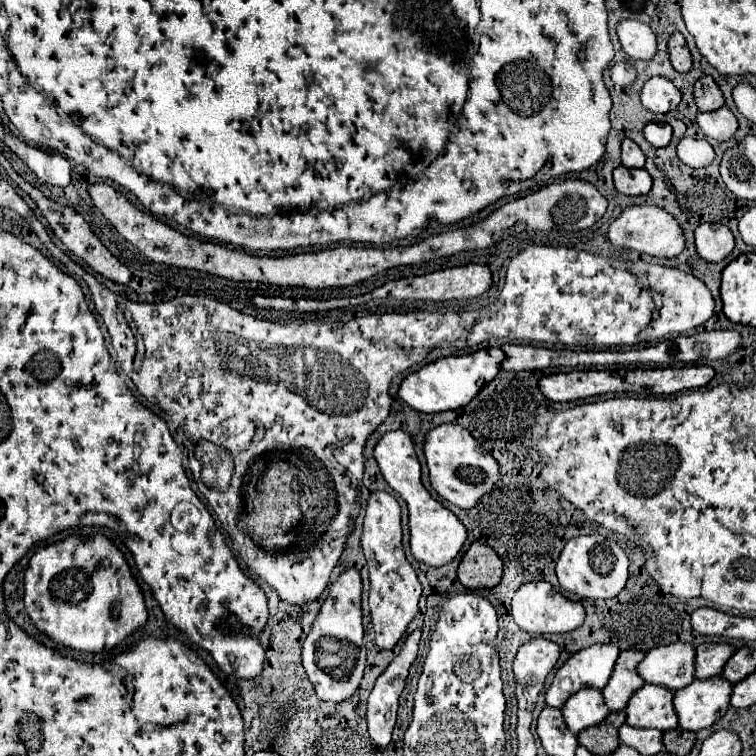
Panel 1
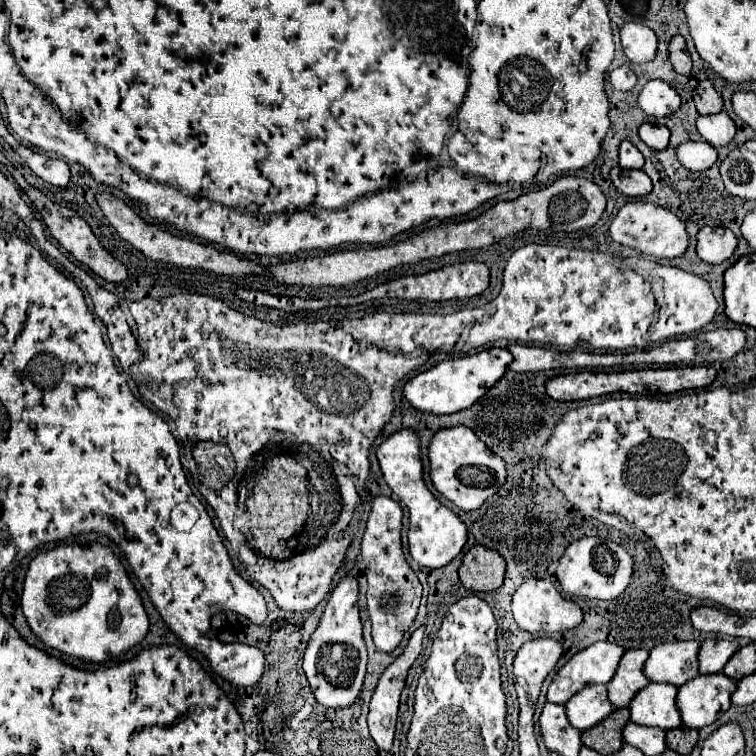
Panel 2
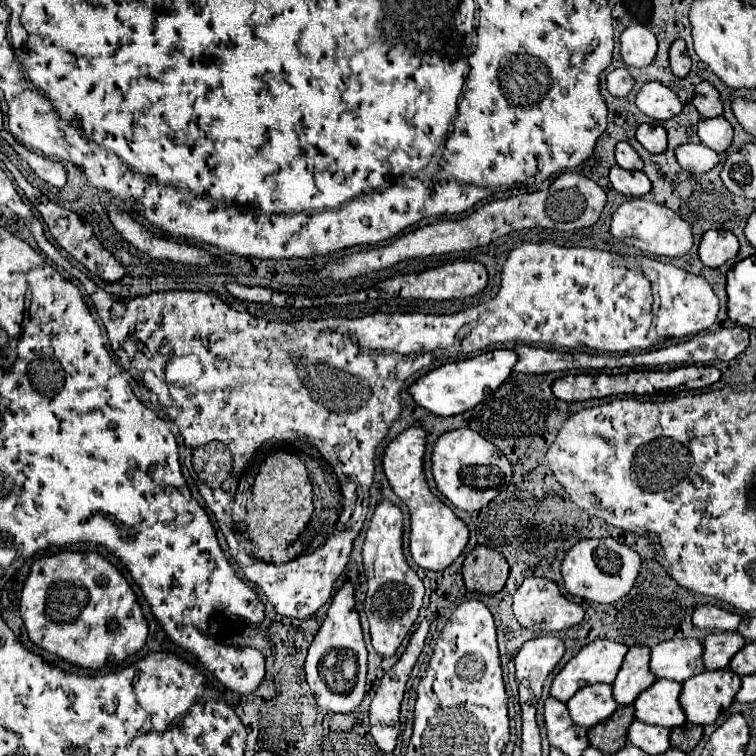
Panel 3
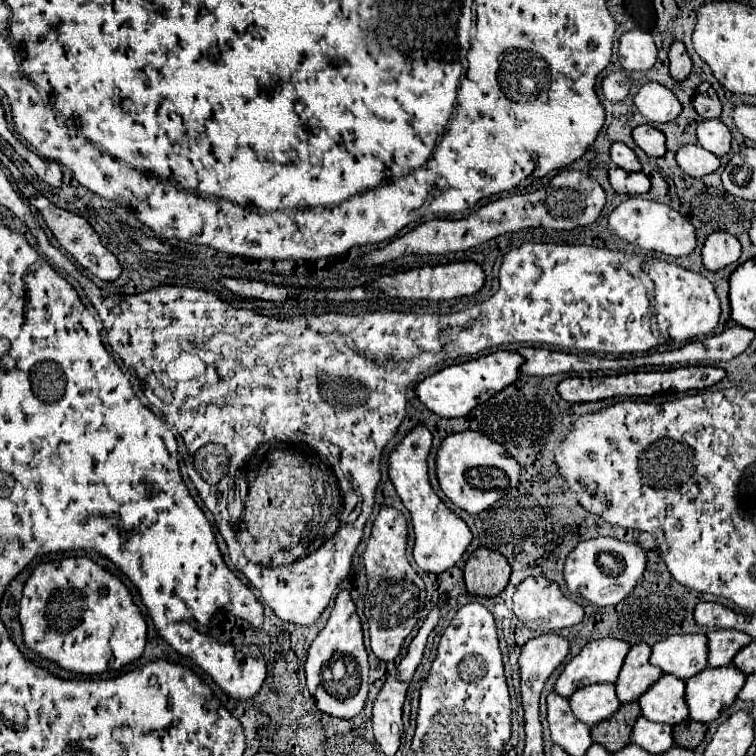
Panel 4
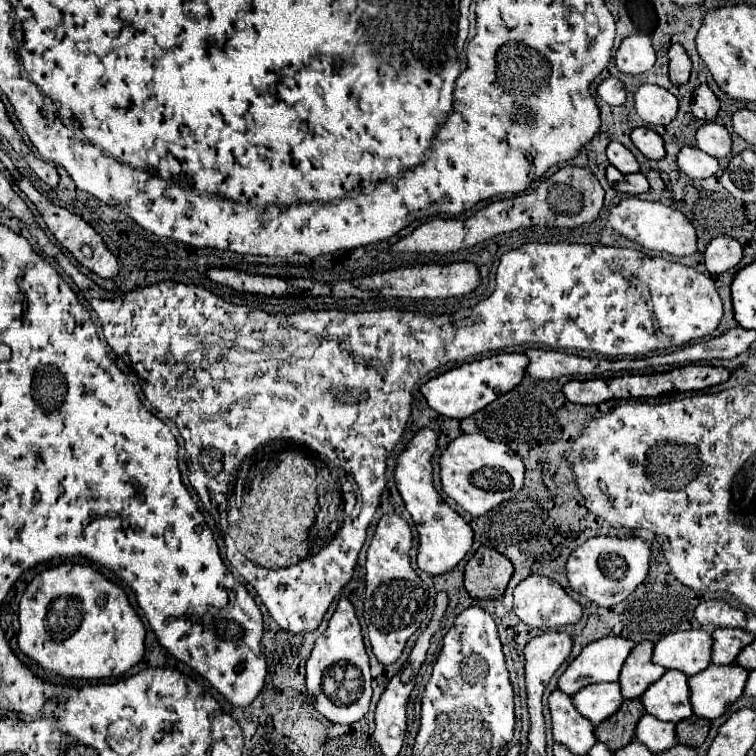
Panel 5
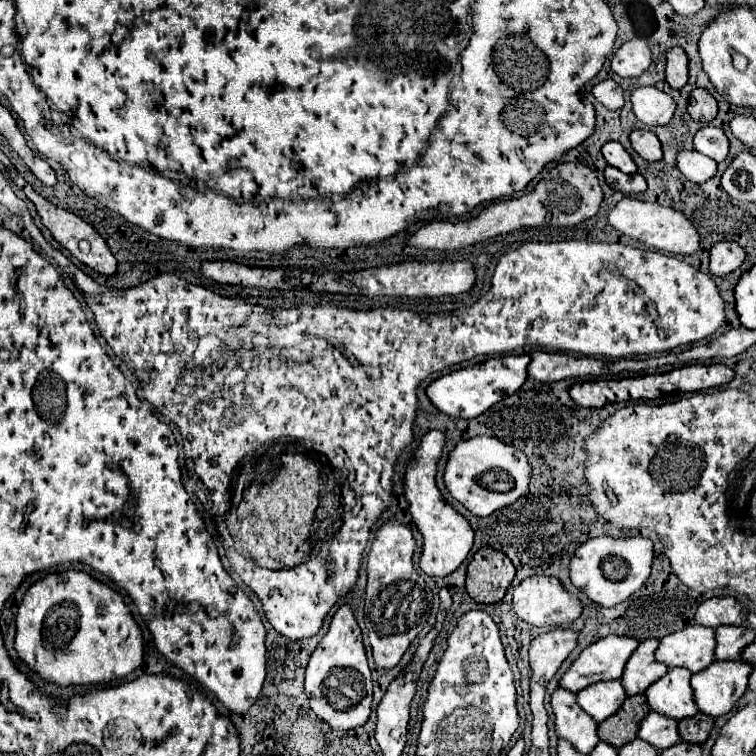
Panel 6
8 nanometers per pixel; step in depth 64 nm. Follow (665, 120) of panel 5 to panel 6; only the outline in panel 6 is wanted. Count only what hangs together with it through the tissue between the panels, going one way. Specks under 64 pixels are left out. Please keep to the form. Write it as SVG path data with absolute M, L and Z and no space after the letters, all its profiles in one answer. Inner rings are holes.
M642 86L632 92L632 108L636 118L646 126L660 126L672 120L676 102L670 94L654 86Z

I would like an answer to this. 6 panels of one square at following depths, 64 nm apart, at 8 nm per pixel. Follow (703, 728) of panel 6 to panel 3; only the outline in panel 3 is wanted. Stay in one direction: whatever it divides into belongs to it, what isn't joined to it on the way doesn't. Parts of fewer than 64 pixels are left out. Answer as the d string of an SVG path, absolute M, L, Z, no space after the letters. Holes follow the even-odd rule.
M688 722L684 726L670 730L670 744L682 752L690 752L702 738L702 726L690 726Z

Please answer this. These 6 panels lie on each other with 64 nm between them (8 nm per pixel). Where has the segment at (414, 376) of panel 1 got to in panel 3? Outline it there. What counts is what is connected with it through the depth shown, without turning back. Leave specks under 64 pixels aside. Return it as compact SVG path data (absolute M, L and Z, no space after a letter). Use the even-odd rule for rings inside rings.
M492 350L492 352L484 352L480 356L466 358L460 362L442 364L440 368L434 368L428 374L420 376L408 388L408 392L418 406L426 408L428 412L432 412L436 416L462 414L470 408L474 408L478 402L482 402L482 398L488 392L494 392L510 376L516 360L518 360L518 356L512 350Z

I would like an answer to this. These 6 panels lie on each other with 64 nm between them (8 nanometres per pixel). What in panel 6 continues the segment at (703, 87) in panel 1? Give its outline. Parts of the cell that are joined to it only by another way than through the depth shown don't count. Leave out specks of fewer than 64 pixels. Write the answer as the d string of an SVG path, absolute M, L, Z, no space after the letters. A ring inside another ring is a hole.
M696 88L690 94L690 102L688 102L688 114L698 120L698 122L712 122L718 114L718 102L716 98L704 90L704 88Z

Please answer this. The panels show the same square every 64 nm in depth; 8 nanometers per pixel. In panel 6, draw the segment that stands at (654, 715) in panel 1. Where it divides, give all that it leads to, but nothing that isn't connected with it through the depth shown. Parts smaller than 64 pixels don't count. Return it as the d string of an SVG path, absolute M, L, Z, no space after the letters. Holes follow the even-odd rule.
M686 668L668 670L658 682L654 682L644 692L650 710L674 720L682 720L698 714L692 696L690 676L692 674Z

